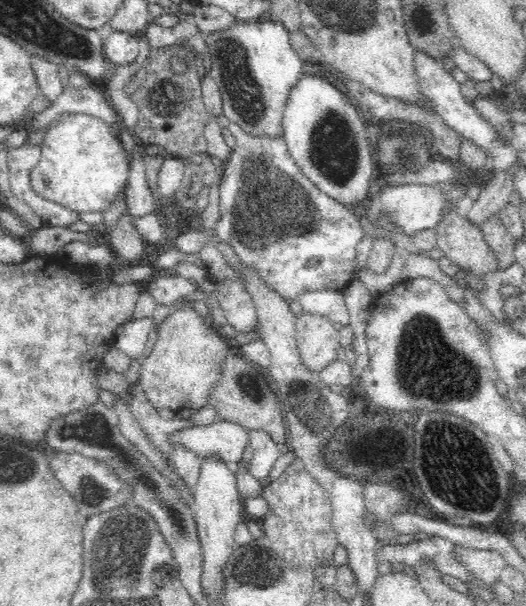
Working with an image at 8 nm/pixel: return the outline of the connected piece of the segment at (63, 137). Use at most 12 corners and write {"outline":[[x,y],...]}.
{"outline":[[87,114],[50,124],[31,189],[109,213],[130,168],[119,135]]}

